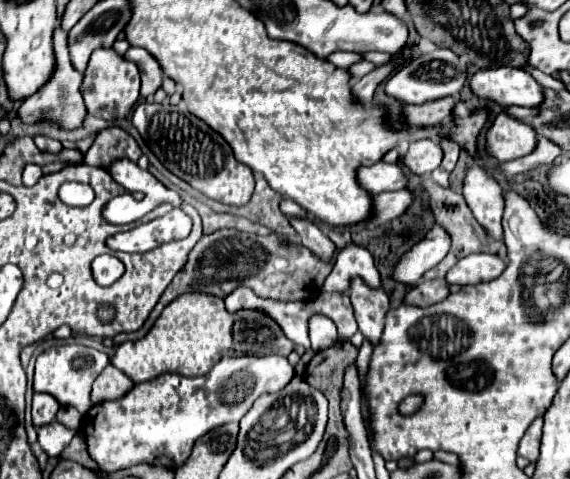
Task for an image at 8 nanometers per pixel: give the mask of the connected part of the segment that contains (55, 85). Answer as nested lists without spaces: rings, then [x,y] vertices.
[[[61,28],[55,30],[53,36],[53,48],[55,48],[55,72],[53,78],[31,98],[23,100],[23,104],[17,110],[17,116],[21,122],[25,124],[37,124],[37,122],[51,122],[55,126],[59,126],[61,130],[77,130],[83,126],[85,122],[85,104],[81,98],[81,80],[83,74],[77,72],[71,64],[69,64],[69,56],[67,56],[67,32],[63,32]]]

